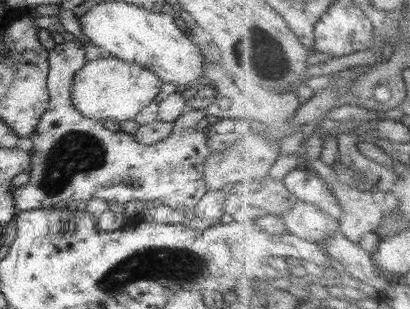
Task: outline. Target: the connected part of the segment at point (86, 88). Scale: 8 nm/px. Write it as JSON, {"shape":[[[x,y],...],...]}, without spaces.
{"shape":[[[112,56],[98,57],[88,60],[74,75],[71,82],[72,107],[84,117],[100,123],[110,119],[121,124],[125,120],[134,120],[156,98],[162,84],[154,72],[139,64],[130,64]]]}

